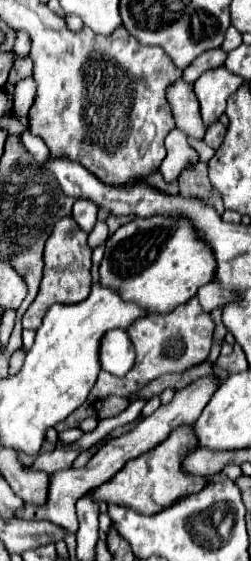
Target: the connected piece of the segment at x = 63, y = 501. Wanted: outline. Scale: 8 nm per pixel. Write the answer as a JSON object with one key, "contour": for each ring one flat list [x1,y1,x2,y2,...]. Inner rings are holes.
{"contour":[[206,376,206,378,200,378,196,382,192,382,190,386,186,386,184,390,180,390,178,394,174,394,174,400,166,406,160,406,152,416,140,420,130,432,122,434,120,438,114,438,110,440,104,448,100,448,84,468,68,468,68,470,60,470,60,472,54,472,50,476,50,486,48,486,48,498,42,506,36,506,36,504,24,504,22,510,18,510,16,518,20,520,48,520,72,534,78,532,78,520,76,520,76,502,78,498,86,496,90,490,102,486,104,482,108,482,118,470,124,468,124,464,132,458,138,458,140,454,146,454,148,450,156,448,160,442,164,442,168,438,168,434,180,426,192,426,198,416,202,414,204,406,208,404,208,400,212,398,214,390,218,388,218,380,212,378,212,376]]}

